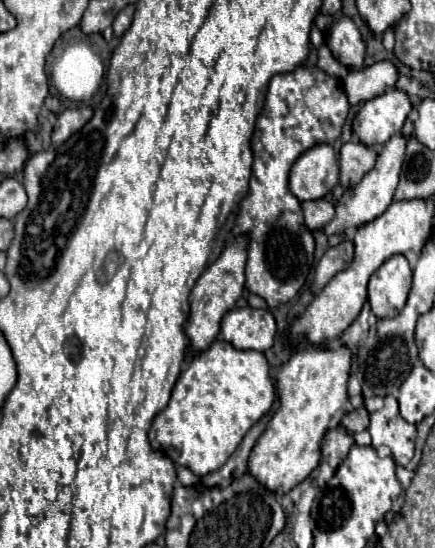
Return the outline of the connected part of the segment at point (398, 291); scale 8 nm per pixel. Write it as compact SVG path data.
M404 255L390 257L368 283L368 303L378 319L396 317L408 297L412 285L412 271Z

